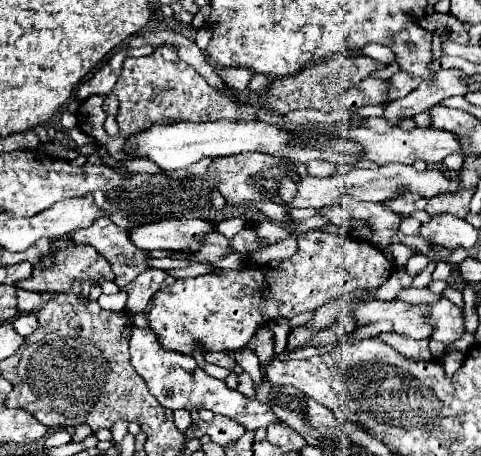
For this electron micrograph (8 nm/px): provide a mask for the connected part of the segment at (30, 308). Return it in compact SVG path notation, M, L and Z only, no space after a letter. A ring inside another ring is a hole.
M17 291L17 309L21 313L37 313L41 309L43 301L41 295L35 291Z

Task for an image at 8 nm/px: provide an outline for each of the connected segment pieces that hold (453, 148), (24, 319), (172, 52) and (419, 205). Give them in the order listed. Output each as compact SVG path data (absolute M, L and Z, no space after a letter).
M399 127L387 131L387 133L375 133L371 129L341 129L341 133L349 135L351 139L357 139L369 151L365 159L377 163L377 165L387 165L387 163L407 163L413 165L415 161L425 161L425 163L441 163L447 155L451 153L461 153L461 145L457 143L455 135L443 129L413 129L413 131L403 131Z
M17 315L11 323L13 323L13 329L15 329L21 337L29 337L29 335L35 331L35 327L37 327L35 315Z
M159 45L155 47L155 51L147 57L127 57L125 63L123 63L123 69L121 69L121 75L115 83L115 95L119 97L121 101L121 107L119 107L119 115L117 115L117 125L119 125L119 132L115 136L107 135L107 131L103 129L103 123L105 123L105 111L101 109L103 105L103 95L91 95L89 99L85 99L81 105L79 105L79 113L77 113L77 121L79 121L79 129L93 137L109 155L115 158L117 161L133 159L133 157L124 151L125 143L131 135L137 135L139 131L151 127L151 125L171 125L171 123L177 123L177 121L213 121L213 119L233 119L233 121L255 121L257 119L257 107L253 105L247 105L247 103L241 103L239 99L227 99L227 97L221 97L213 87L207 85L207 81L191 67L187 65L185 61L179 59L177 55L177 49L175 47L169 47L169 45Z
M403 195L403 197L397 197L397 199L385 201L381 205L395 211L395 213L411 213L411 211L417 211L417 209L425 209L427 199L421 199L417 195Z

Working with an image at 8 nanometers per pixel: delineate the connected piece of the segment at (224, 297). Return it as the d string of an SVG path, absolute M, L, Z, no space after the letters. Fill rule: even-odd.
M309 229L299 233L299 253L277 267L241 267L241 269L217 269L195 279L177 279L173 287L159 291L153 299L153 311L149 313L151 331L159 337L161 347L181 353L197 349L195 343L203 343L203 351L237 351L253 337L259 325L277 317L293 317L305 311L315 311L323 303L341 297L347 289L379 287L393 273L393 263L383 255L379 247L369 241L359 241L349 235L333 235L321 229Z

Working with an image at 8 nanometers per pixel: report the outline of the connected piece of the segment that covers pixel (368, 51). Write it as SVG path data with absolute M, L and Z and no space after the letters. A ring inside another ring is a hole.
M374 42L368 43L364 47L362 53L381 63L385 63L387 66L396 58L390 48Z

